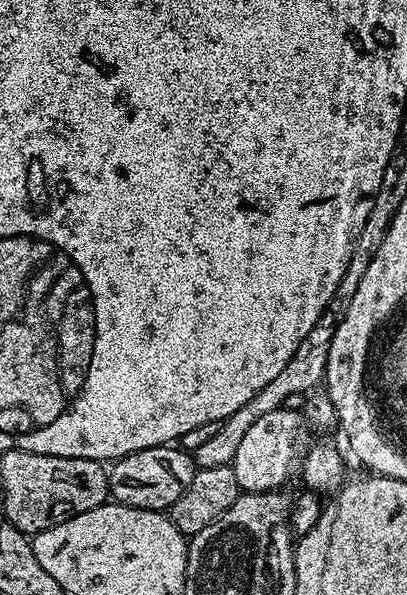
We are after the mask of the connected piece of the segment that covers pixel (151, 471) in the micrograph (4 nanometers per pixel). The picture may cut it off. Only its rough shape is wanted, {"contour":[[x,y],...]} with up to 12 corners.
{"contour":[[178,446],[114,460],[107,489],[128,509],[166,512],[196,470]]}

